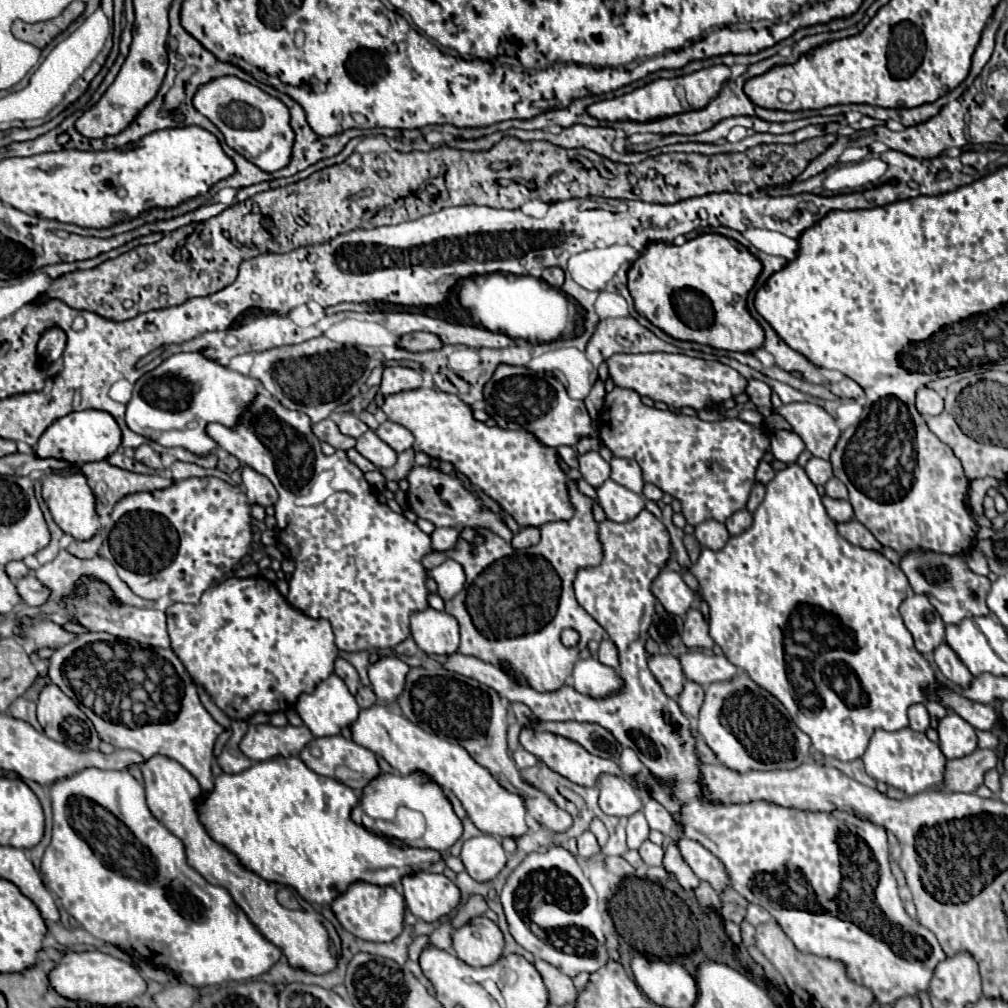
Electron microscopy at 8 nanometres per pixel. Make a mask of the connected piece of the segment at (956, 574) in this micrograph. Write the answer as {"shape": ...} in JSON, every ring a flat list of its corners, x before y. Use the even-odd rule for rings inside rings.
{"shape":[[908,551,900,553,900,569,910,581,914,593,922,593,940,613,946,625,960,623,966,617,988,615,986,595,990,591,990,579,974,573,962,555,938,555,934,551]]}

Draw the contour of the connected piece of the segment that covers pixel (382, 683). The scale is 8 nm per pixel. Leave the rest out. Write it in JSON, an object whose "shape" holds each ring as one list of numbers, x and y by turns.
{"shape":[[382,657,368,667,368,675,372,681,372,689,378,699,388,703,396,703,408,673,408,665,398,657]]}

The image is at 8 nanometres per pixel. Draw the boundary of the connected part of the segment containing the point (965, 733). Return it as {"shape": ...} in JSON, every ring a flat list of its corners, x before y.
{"shape":[[948,713,946,717,938,719,938,745,948,759,958,759,970,755,976,749,976,731,966,723,960,715]]}

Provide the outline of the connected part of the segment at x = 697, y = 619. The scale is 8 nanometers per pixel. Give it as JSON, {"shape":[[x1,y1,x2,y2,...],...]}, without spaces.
{"shape":[[692,607,686,613,682,641,684,641,686,647,704,647,704,649,712,649,714,647,714,641,708,635,708,623,706,623,704,615,700,613,700,609]]}

